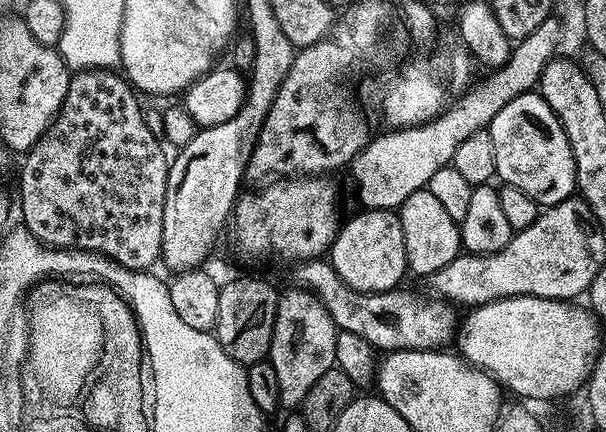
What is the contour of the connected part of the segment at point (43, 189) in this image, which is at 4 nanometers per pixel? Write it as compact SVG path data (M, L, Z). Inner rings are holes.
M81 71L72 76L69 91L65 95L63 105L47 134L22 158L23 174L19 177L19 205L23 208L22 224L45 246L57 249L87 249L90 252L103 253L109 260L115 260L125 268L150 270L154 261L160 260L163 251L163 204L167 190L167 157L163 154L160 138L155 138L153 130L147 126L143 118L143 109L139 106L136 92L126 80L114 77L111 71Z

